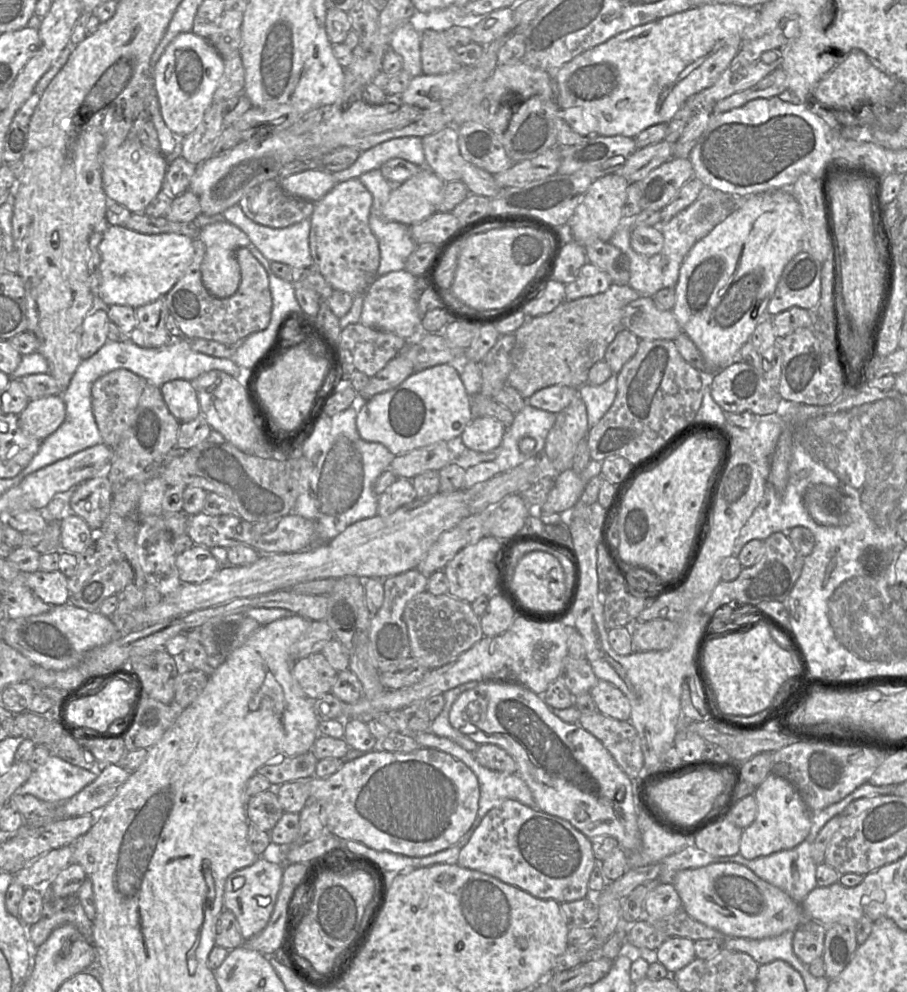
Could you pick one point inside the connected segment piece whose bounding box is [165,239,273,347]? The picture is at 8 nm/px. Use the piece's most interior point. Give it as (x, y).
(198, 314)

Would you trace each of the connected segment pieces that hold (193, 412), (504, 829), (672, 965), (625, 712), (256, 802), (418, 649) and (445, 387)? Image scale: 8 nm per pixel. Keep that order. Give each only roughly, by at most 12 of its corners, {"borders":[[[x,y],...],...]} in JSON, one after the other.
{"borders":[[[191,381],[160,387],[171,414],[190,422],[200,414]],[[509,799],[456,863],[534,897],[592,895],[592,843]],[[668,938],[655,961],[675,974],[696,958],[694,941]],[[598,680],[590,694],[599,712],[630,721],[630,701]],[[275,788],[246,805],[249,823],[266,832],[284,812]],[[424,591],[406,604],[411,656],[428,669],[484,637],[471,603]],[[439,364],[365,401],[362,439],[397,456],[461,436],[471,396]]]}

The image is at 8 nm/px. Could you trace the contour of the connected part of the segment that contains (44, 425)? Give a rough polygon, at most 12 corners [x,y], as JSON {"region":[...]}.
{"region":[[62,394],[30,400],[18,415],[40,441],[63,423]]}

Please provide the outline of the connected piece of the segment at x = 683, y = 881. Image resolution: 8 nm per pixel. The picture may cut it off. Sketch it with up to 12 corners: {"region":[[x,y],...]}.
{"region":[[738,863],[679,871],[683,910],[726,937],[795,931],[802,905]]}

